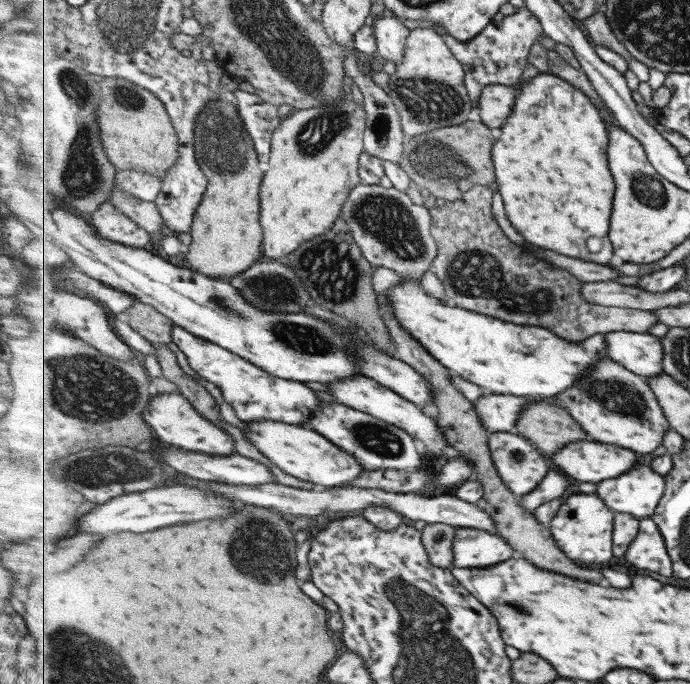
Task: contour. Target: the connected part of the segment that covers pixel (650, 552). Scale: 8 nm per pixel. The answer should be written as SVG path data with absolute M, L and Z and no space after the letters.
M652 518L640 520L640 533L629 545L625 558L635 568L674 576L674 564L665 539Z

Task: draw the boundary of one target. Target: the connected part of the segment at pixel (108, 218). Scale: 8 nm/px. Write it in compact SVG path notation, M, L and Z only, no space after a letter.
M110 202L101 204L91 217L94 229L107 240L141 248L151 242L150 232L145 227Z

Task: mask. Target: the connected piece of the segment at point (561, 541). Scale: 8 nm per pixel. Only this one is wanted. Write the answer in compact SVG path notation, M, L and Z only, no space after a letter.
M573 493L565 499L549 528L559 548L579 564L607 563L615 555L614 513L596 494Z

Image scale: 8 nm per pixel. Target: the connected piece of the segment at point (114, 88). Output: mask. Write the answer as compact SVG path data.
M104 77L100 85L103 98L97 118L108 159L121 171L145 171L164 178L167 170L179 160L179 138L164 102L153 91L119 77Z

